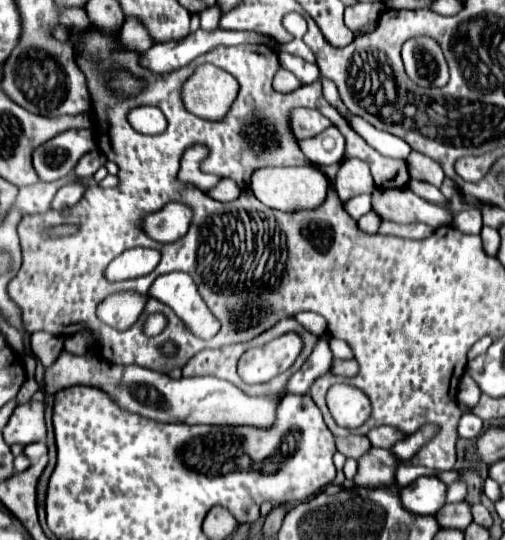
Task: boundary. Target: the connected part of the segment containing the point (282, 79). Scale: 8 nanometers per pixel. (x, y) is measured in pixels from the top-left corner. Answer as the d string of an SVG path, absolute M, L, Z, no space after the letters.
M280 69L280 71L276 73L276 77L274 77L274 89L276 89L276 91L286 93L286 91L294 91L294 89L298 89L298 87L300 87L300 79L298 79L294 73L290 73L290 71L286 71L286 69Z

